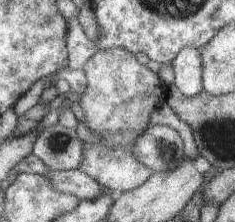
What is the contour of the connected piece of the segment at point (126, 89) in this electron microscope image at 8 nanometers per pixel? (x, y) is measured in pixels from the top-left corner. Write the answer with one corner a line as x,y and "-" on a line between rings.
123,48
96,51
92,58
85,62
82,69
87,76
87,87
83,92
79,105
85,114
85,125
99,138
96,143
82,143
84,147
84,160
80,170
90,178
99,182
103,187
108,187
116,194
134,190
144,184
153,173
147,166
136,160
131,151
134,141
148,128
149,116
158,110
167,99
167,86
146,65
141,64
131,52

